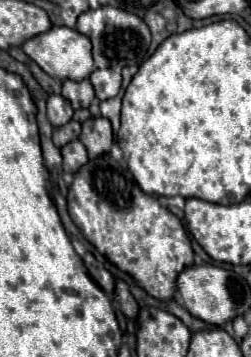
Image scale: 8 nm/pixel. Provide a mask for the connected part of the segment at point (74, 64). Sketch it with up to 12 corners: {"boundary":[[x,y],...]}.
{"boundary":[[67,26],[29,38],[23,52],[59,82],[95,70],[91,42]]}

